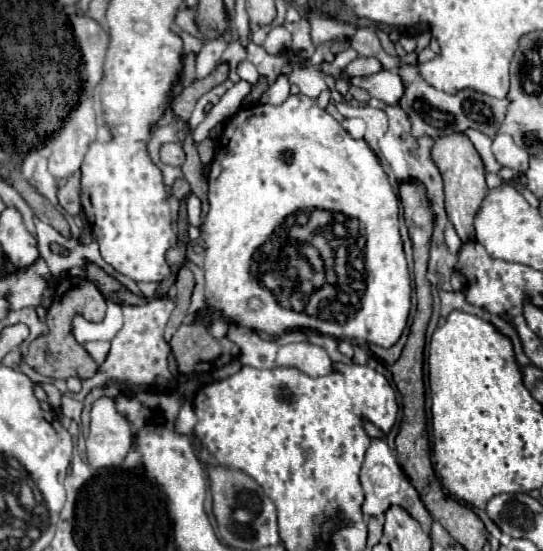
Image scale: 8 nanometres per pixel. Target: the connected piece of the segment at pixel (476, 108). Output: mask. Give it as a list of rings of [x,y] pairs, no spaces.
[[[415,65],[399,67],[399,75],[407,87],[399,105],[409,115],[415,137],[427,135],[431,139],[437,139],[439,135],[451,135],[455,131],[465,131],[469,127],[477,129],[489,137],[497,135],[497,129],[501,127],[501,123],[505,119],[505,111],[507,111],[507,103],[509,103],[507,99],[491,99],[489,95],[477,93],[477,91],[459,91],[457,95],[447,95],[447,93],[437,91],[435,87],[427,85]]]

